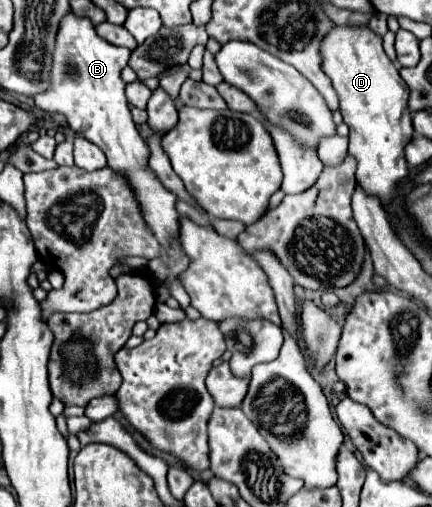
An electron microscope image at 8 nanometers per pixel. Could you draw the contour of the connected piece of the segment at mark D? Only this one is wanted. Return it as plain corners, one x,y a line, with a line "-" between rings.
335,25
333,29
329,29
325,41
321,43
321,63
339,97
343,121
349,125
349,155
357,159
357,183
365,187
367,193
377,195
383,205
389,205
393,199
393,189
401,179
409,175
409,165
403,155
403,147
407,145
409,137
413,137
411,111
407,109
409,89
401,79
397,67
385,55
381,37
367,29
367,25

